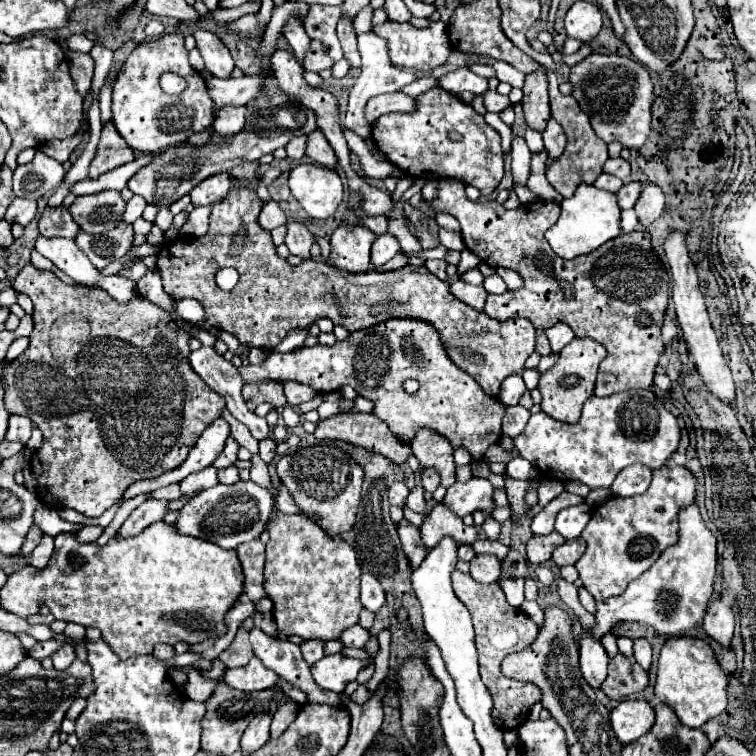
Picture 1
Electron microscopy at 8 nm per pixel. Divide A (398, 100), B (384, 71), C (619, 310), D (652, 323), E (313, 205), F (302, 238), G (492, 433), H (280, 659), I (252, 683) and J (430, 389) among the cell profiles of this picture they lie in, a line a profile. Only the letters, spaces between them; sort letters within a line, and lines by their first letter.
A
B
C D
E
F
G J
H
I

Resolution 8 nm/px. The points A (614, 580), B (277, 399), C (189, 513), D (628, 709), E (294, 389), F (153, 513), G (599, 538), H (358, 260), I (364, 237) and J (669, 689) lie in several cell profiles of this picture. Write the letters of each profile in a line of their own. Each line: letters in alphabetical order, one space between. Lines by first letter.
A G
B
C
D
E
F
H I
J

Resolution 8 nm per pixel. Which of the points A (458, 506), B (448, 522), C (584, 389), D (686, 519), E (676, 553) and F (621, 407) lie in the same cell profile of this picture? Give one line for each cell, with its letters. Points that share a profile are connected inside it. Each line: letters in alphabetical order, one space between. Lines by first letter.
A
B
C
D E
F

